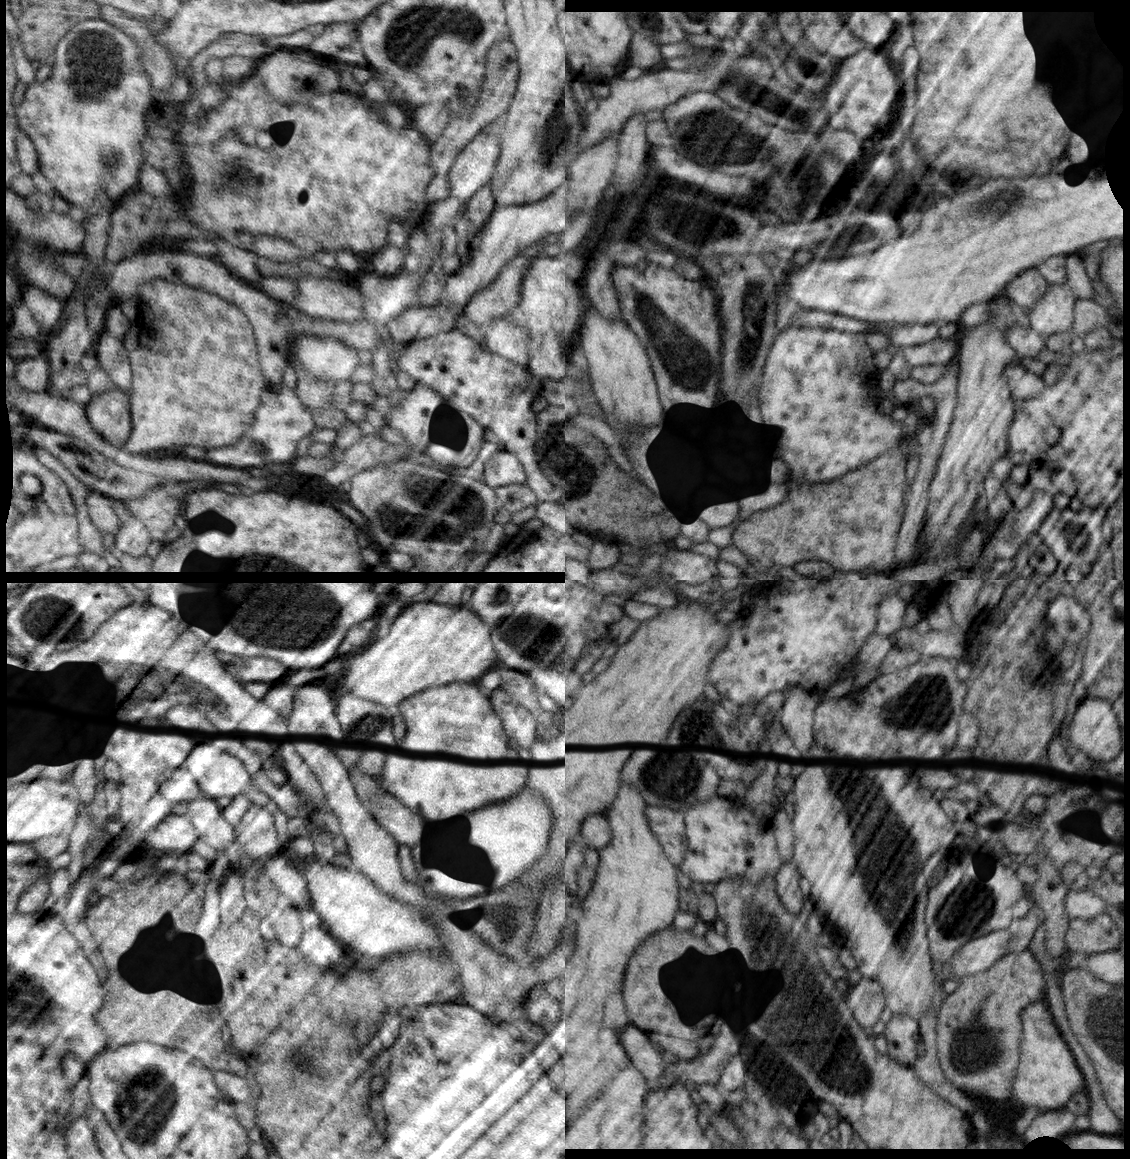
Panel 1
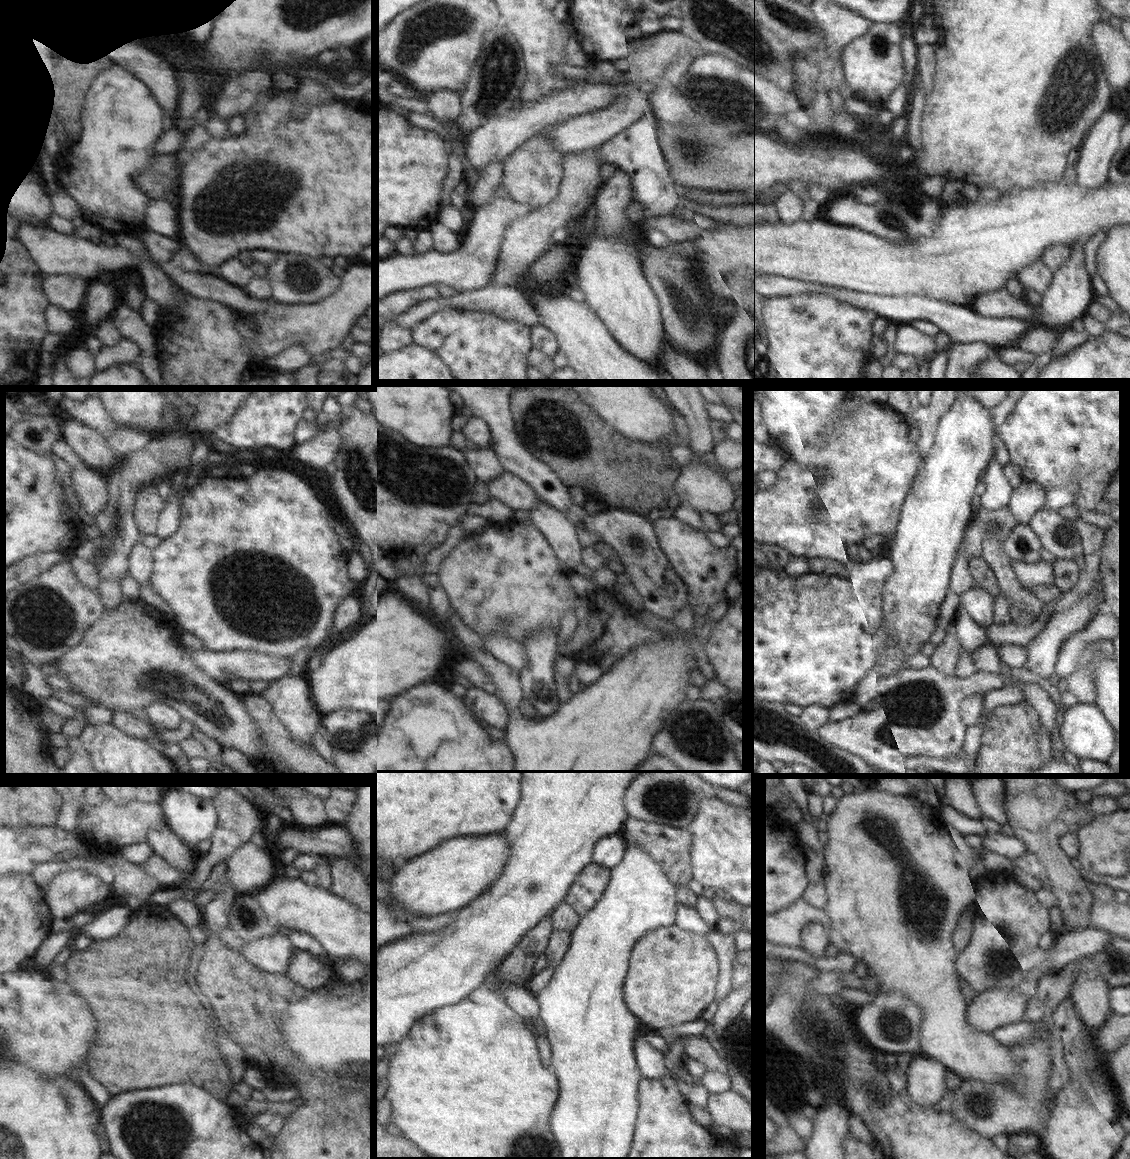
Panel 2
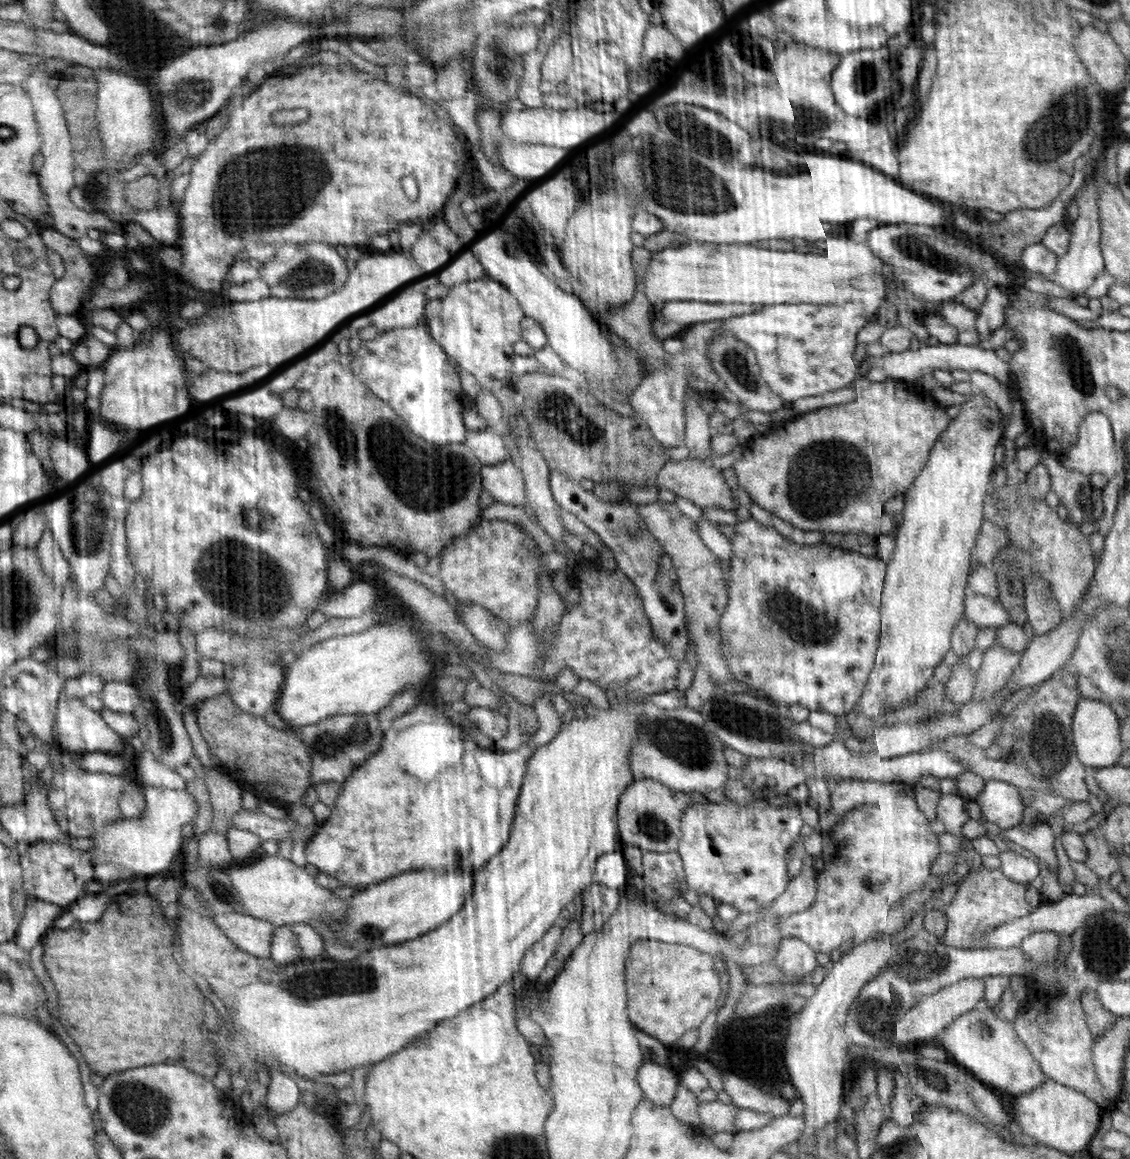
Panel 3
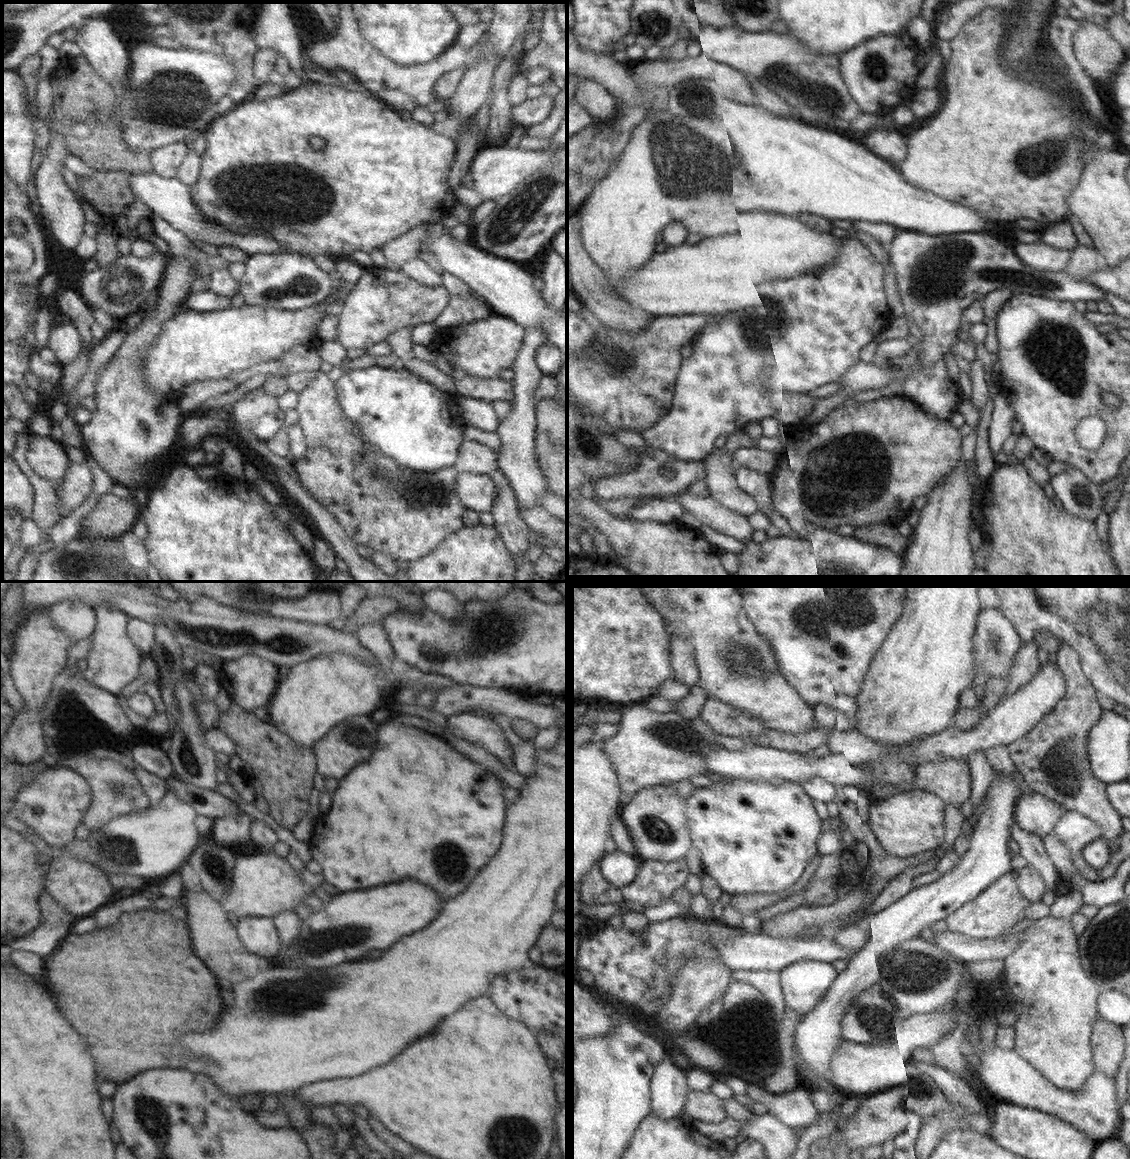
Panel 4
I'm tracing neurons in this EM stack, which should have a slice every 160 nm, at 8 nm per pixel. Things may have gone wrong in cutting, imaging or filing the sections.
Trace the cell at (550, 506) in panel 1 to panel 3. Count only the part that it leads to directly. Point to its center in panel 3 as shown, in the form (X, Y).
(506, 483)

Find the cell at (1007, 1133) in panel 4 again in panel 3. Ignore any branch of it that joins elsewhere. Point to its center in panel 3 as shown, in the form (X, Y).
(1052, 1113)

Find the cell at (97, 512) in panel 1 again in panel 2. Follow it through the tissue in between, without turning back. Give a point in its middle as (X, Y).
(93, 488)

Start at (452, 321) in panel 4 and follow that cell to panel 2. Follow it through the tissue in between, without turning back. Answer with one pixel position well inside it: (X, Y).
(321, 327)

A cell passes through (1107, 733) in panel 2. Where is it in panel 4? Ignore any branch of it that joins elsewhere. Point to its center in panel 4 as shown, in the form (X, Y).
(1109, 743)

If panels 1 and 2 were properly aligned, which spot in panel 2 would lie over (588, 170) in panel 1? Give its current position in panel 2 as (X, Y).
(607, 147)

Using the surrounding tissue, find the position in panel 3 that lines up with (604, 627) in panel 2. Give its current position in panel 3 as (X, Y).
(603, 630)

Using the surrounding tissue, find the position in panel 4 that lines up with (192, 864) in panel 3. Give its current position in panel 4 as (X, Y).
(214, 864)

